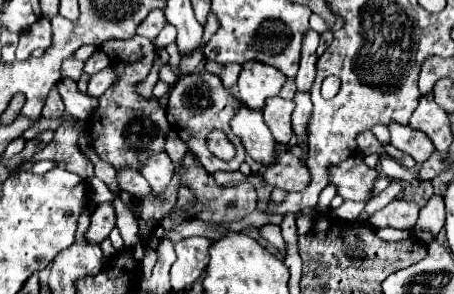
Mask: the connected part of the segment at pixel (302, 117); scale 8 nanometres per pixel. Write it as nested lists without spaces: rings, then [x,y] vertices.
[[[296,92],[294,104],[296,104],[296,110],[292,114],[292,130],[294,130],[294,136],[296,136],[296,144],[300,146],[308,136],[308,120],[310,120],[310,112],[312,112],[310,94]]]

